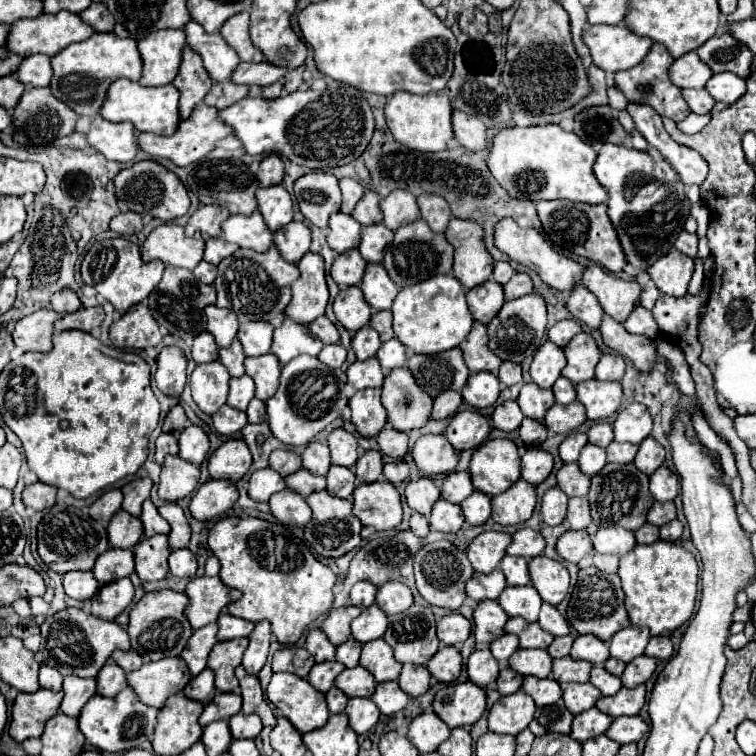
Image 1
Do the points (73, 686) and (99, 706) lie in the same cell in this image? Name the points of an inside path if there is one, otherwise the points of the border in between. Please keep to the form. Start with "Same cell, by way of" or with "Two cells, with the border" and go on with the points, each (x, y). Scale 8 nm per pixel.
Two cells, with the border (77, 718), (79, 717), (79, 714), (81, 714), (81, 710), (86, 706), (86, 703), (89, 703), (89, 700), (93, 698), (95, 694), (97, 694)

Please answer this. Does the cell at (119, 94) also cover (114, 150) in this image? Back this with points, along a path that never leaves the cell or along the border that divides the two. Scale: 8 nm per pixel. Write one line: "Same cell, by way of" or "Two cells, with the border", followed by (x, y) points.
Two cells, with the border (101, 116), (113, 122), (129, 121), (134, 124), (138, 133)

